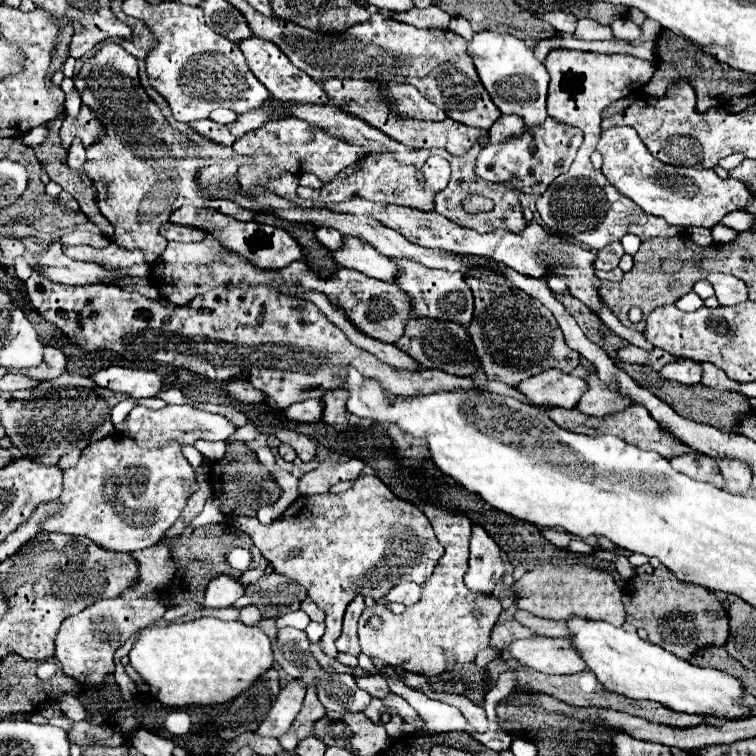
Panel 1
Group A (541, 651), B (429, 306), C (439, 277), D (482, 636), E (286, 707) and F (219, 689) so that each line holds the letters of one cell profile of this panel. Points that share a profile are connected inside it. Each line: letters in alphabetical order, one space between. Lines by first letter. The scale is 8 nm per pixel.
A
B C
D
E
F

